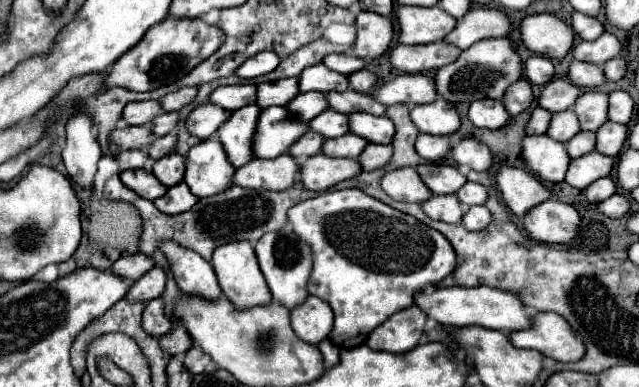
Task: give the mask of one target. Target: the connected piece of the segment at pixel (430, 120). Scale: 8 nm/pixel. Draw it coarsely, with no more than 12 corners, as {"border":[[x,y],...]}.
{"border":[[438,98],[410,110],[424,132],[456,132],[456,108]]}

